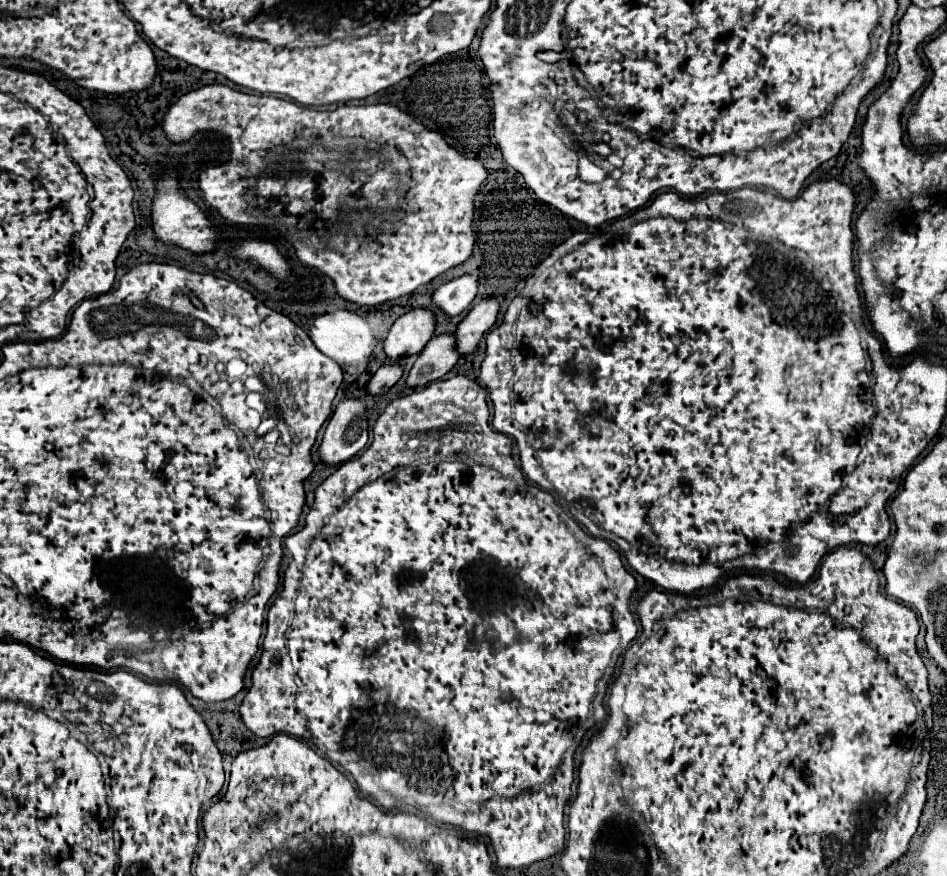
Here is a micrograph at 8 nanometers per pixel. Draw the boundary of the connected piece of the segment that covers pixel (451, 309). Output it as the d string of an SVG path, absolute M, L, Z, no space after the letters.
M462 275L458 279L452 279L444 285L440 285L432 293L432 303L436 307L440 307L448 317L454 317L470 307L476 293L478 293L478 277Z

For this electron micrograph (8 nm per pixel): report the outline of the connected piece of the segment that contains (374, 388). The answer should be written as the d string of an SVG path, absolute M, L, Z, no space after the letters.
M382 365L372 379L366 383L366 393L368 395L382 395L386 393L398 379L402 377L402 367L400 365Z

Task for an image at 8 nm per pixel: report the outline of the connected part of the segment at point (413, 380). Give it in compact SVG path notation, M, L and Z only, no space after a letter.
M454 335L432 337L408 373L408 387L426 387L432 381L442 379L458 357L460 355L454 351Z

